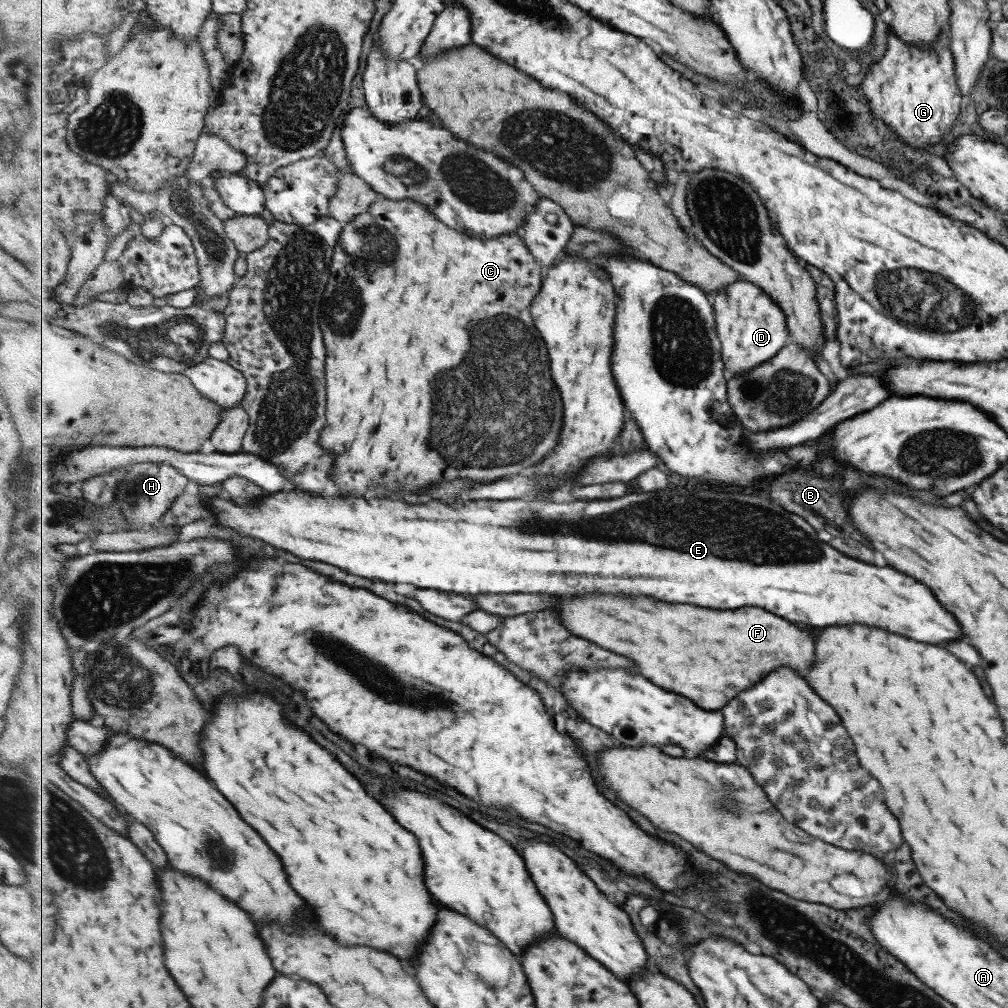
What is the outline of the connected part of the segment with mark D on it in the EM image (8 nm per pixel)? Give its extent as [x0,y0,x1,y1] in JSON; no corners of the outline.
[712,279,791,376]

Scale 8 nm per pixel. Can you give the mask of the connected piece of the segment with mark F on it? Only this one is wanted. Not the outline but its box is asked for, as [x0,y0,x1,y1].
[555,594,813,710]

